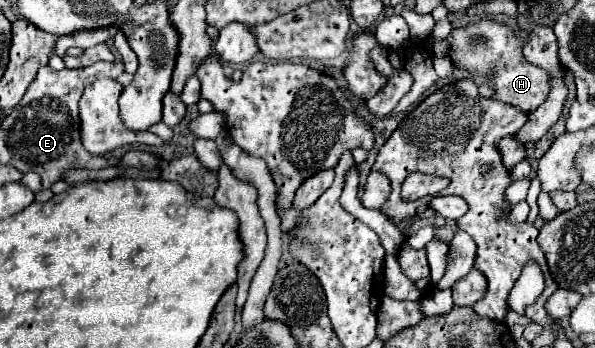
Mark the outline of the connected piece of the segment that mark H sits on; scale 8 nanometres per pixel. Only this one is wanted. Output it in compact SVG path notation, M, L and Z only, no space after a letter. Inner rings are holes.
M482 19L476 23L470 23L466 27L460 29L452 29L450 35L446 37L448 41L448 55L450 61L472 73L472 75L480 75L486 77L488 81L492 81L494 87L494 99L514 105L518 109L522 109L524 113L532 113L536 107L540 107L548 93L550 93L550 75L546 69L532 65L524 59L522 55L522 39L506 25L498 23L498 21L490 21L490 19ZM476 33L482 33L486 37L484 45L470 45L470 35L474 37Z

